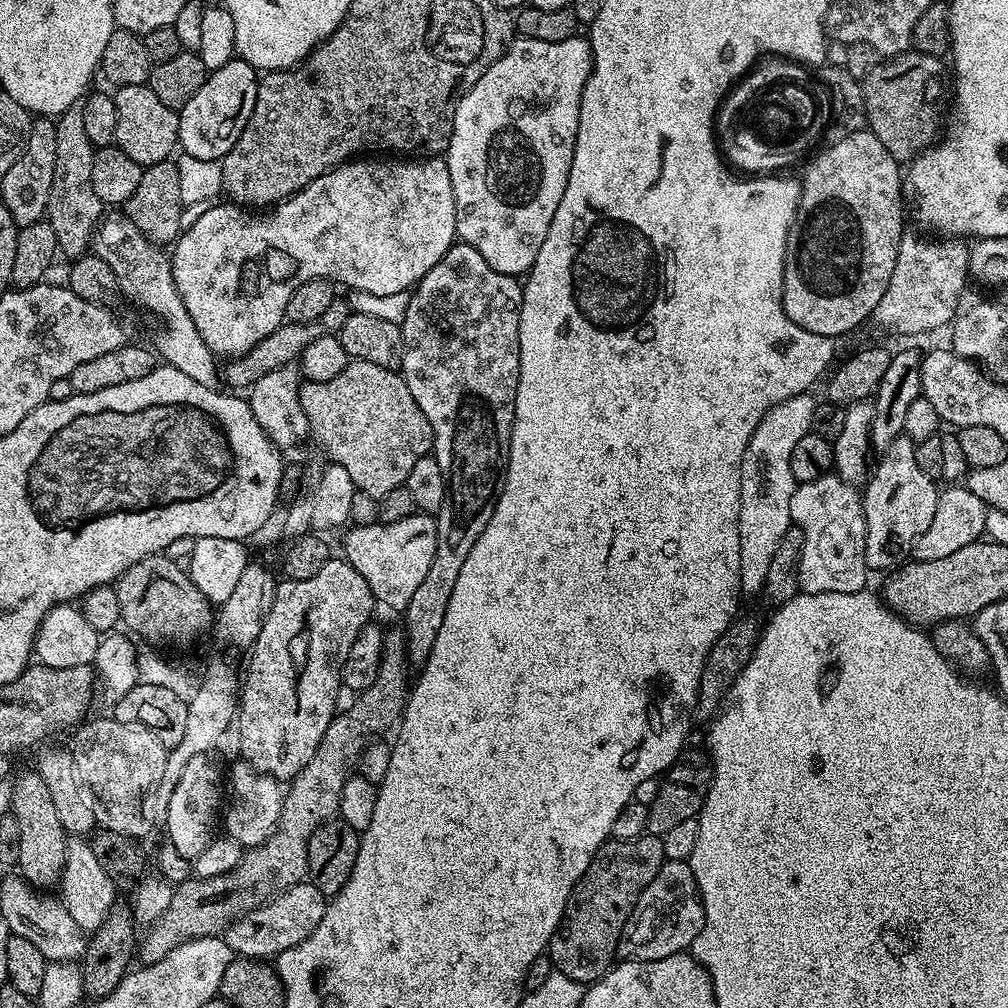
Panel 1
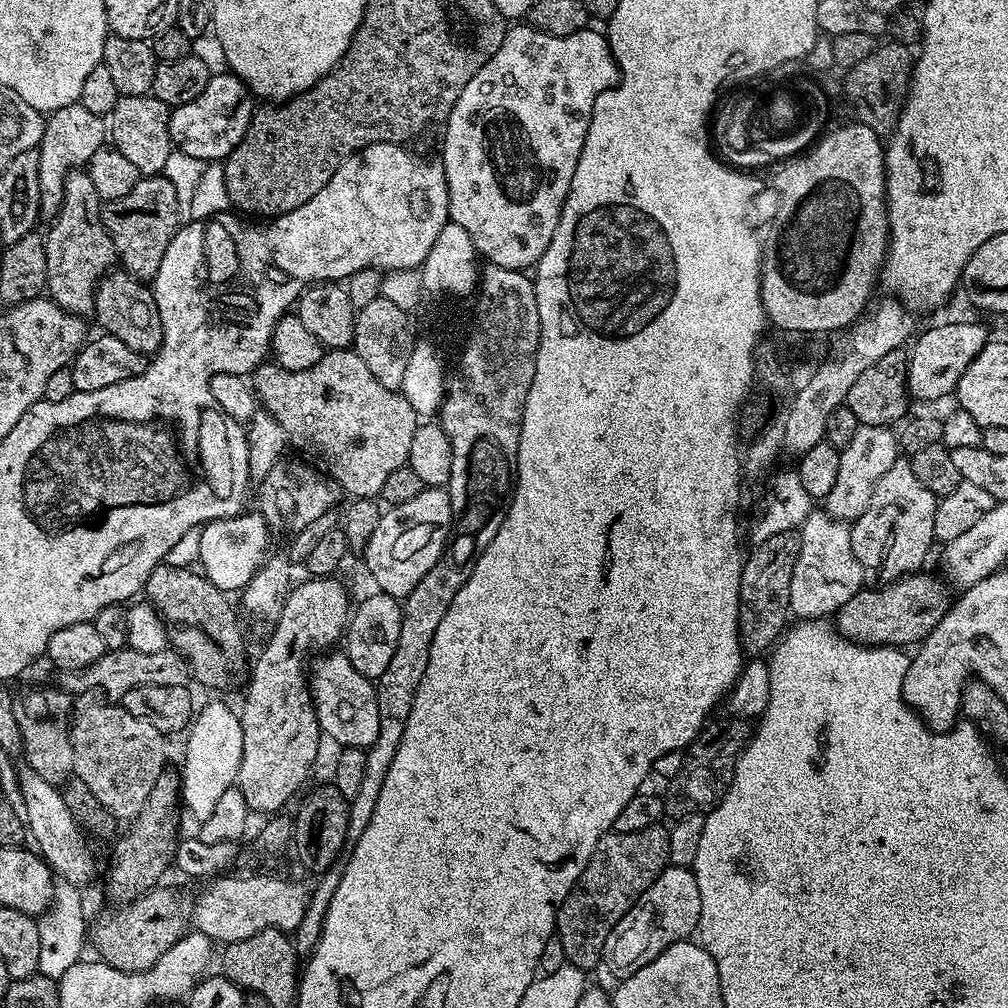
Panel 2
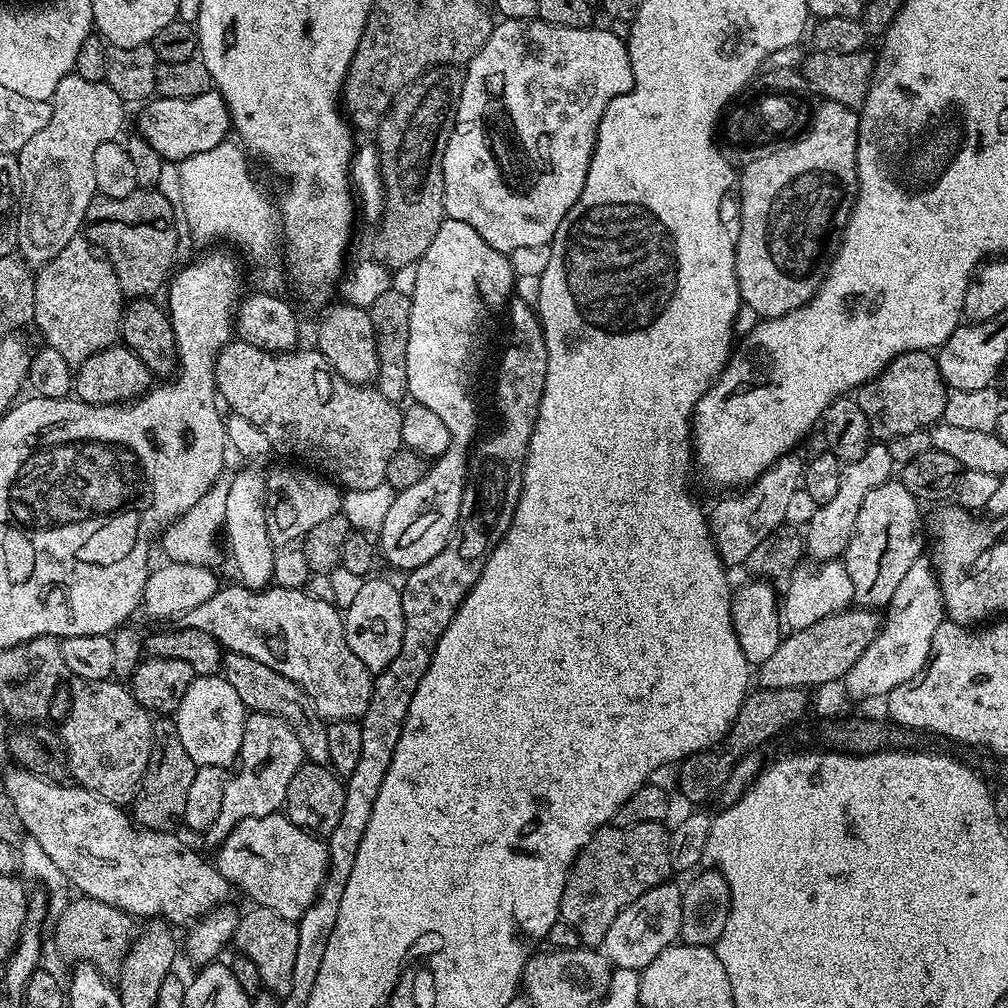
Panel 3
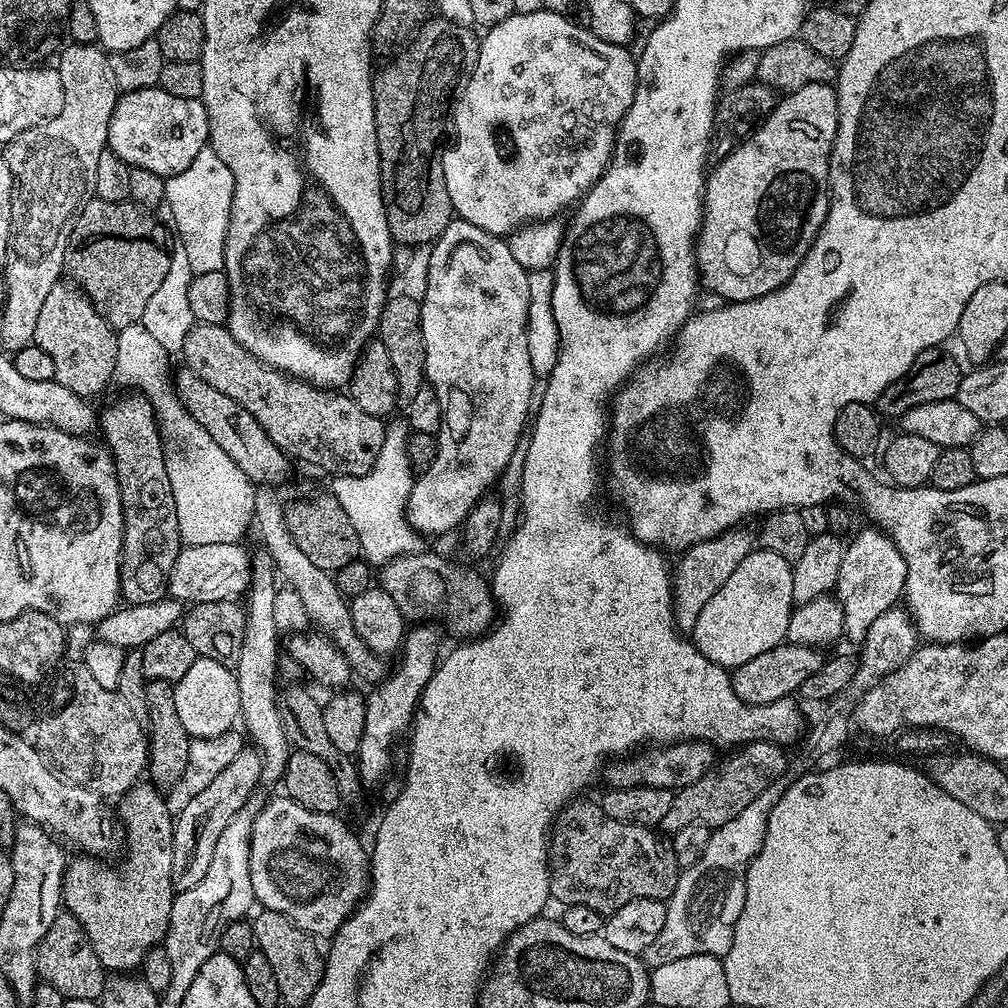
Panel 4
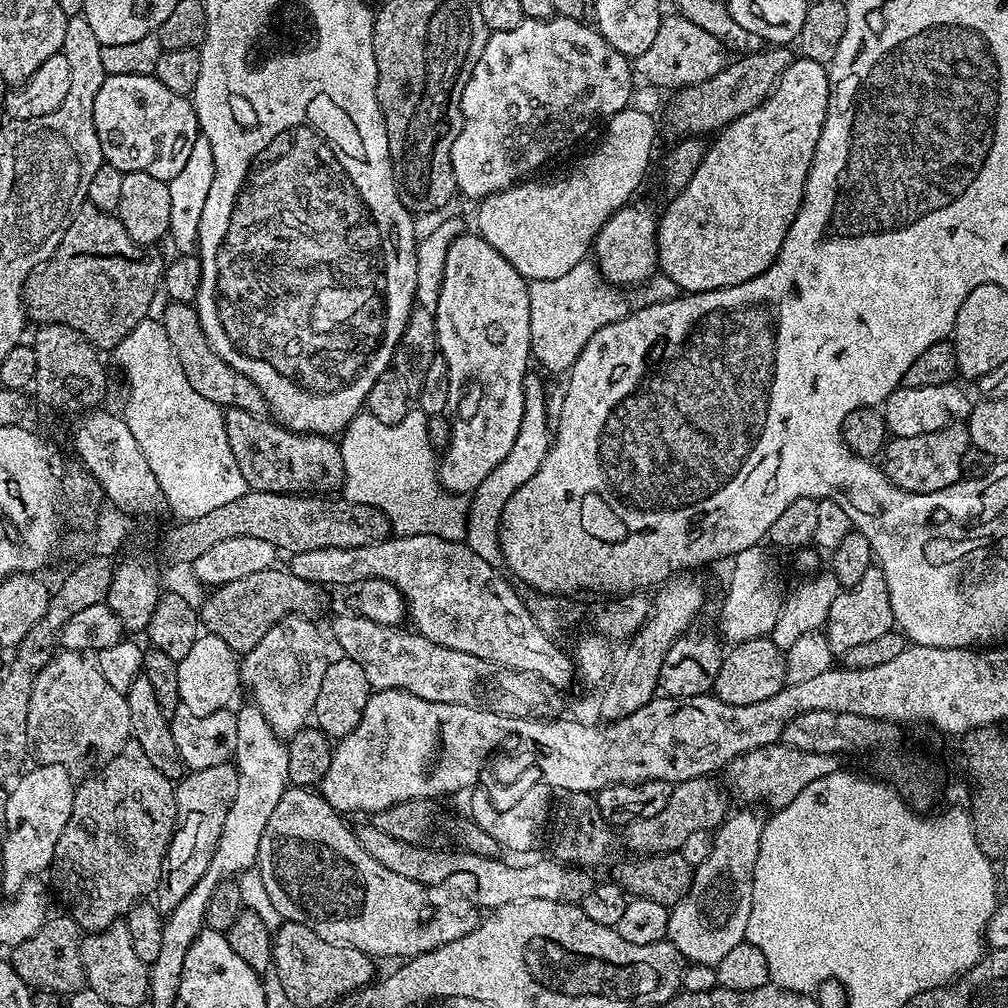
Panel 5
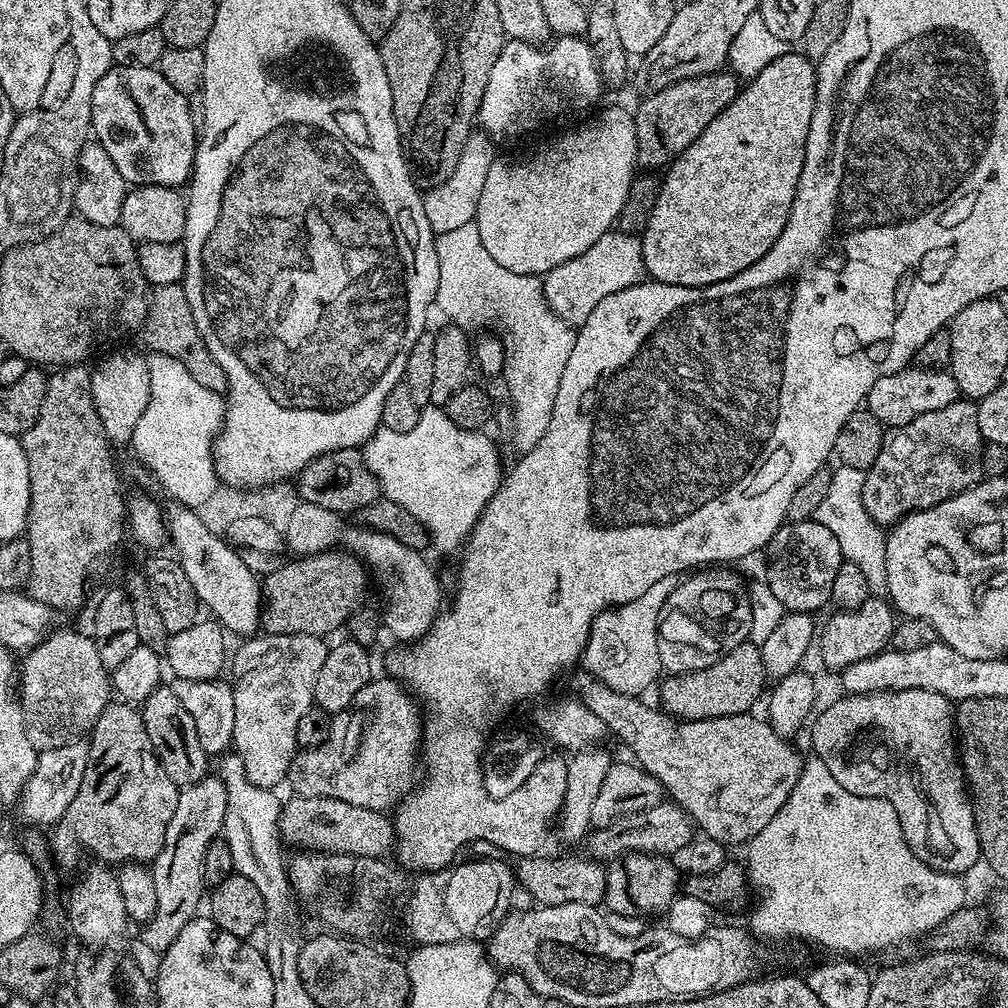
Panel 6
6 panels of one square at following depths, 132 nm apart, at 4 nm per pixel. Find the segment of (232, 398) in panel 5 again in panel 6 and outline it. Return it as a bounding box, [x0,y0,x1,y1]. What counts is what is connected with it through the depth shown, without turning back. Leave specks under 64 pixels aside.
[142,283,227,393]

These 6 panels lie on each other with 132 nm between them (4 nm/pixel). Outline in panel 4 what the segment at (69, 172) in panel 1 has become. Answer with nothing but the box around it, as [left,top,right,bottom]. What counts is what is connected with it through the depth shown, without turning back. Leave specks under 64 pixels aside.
[34,282,117,398]

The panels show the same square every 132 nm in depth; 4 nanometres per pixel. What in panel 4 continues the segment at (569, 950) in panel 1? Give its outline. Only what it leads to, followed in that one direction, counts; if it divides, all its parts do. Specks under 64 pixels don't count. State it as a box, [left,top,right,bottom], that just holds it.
[548,799,682,914]

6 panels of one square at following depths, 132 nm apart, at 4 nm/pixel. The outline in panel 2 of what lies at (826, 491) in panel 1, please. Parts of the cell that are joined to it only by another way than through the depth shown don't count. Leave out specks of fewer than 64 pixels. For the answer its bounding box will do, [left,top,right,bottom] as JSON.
[790,510,865,620]

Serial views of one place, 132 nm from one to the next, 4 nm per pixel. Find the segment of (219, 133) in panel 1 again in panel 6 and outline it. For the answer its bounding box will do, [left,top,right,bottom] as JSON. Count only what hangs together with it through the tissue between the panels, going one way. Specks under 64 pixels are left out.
[92,66,198,189]

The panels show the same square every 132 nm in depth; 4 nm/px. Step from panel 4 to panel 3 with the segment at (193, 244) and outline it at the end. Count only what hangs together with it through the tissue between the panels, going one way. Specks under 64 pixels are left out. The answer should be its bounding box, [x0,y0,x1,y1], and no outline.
[179,138,286,294]

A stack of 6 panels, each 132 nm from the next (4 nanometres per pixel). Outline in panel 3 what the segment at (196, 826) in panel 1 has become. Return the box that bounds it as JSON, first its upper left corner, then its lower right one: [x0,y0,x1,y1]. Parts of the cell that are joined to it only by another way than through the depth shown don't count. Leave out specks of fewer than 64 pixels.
[174,675,246,768]

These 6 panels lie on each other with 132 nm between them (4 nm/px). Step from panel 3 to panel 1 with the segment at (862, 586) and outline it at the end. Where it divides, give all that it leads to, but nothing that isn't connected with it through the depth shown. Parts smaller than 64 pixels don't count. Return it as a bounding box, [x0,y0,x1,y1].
[862,436,938,570]

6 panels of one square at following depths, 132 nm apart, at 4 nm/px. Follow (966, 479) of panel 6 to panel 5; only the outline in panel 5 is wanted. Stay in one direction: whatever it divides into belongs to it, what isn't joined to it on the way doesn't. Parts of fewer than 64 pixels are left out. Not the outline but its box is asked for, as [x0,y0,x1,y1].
[882,422,970,494]

